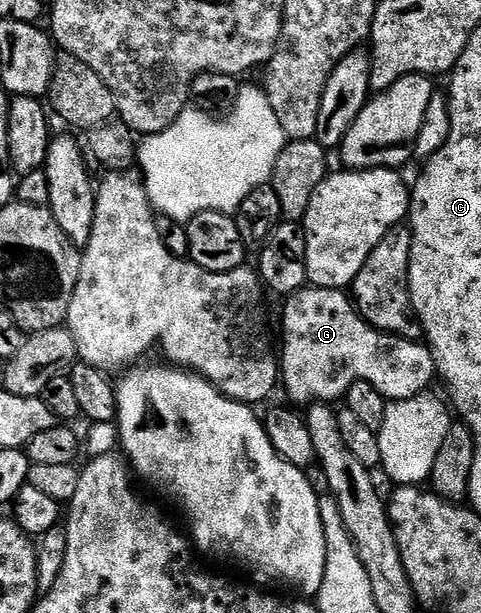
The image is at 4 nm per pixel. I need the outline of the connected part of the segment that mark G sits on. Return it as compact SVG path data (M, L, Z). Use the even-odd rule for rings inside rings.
M328 285L317 286L321 287L306 286L288 296L284 302L283 351L279 353L279 371L283 387L285 383L293 400L304 405L331 403L341 395L346 396L352 384L359 381L369 382L378 394L389 401L415 397L430 388L429 382L435 379L435 364L433 352L424 342L380 331L365 320L344 290Z

